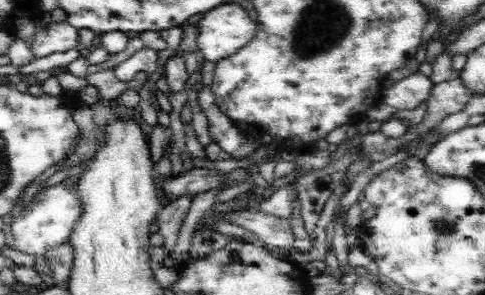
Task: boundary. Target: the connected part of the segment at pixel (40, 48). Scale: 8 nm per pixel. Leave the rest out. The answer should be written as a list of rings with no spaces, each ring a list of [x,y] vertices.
[[[51,21],[49,29],[37,31],[35,39],[28,44],[35,57],[45,57],[52,53],[65,53],[79,45],[79,29],[68,21],[55,23]]]

